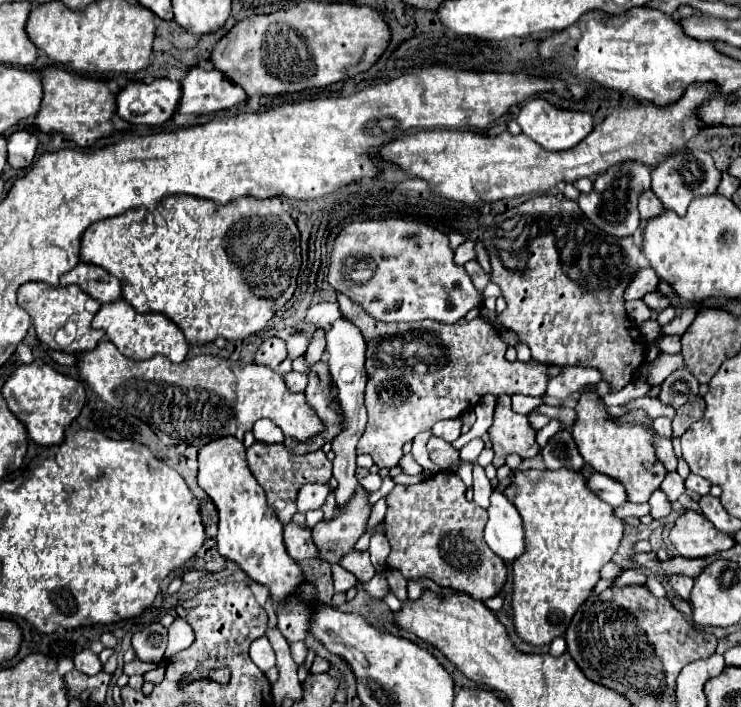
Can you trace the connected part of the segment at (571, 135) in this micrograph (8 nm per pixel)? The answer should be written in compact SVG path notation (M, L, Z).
M531 100L527 102L519 116L517 116L517 124L521 126L523 134L529 136L533 142L537 142L541 148L549 150L549 152L559 152L559 150L569 150L573 146L577 146L591 130L593 130L593 118L587 112L571 112L571 110L559 110L555 106L551 106L547 100Z

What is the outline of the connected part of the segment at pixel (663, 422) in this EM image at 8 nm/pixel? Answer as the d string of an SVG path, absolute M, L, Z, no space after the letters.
M656 418L653 421L654 430L665 438L672 438L672 425L671 420L668 418Z

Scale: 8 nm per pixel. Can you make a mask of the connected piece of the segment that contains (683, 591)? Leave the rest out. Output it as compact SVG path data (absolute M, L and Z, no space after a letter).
M671 576L669 578L669 584L673 586L673 590L683 598L683 600L689 600L691 596L691 588L693 588L693 578L687 578L687 576Z

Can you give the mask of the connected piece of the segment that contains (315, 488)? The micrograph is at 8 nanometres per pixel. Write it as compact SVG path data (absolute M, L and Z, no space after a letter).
M305 484L297 496L299 512L307 512L309 508L321 508L331 492L333 490L329 484Z

